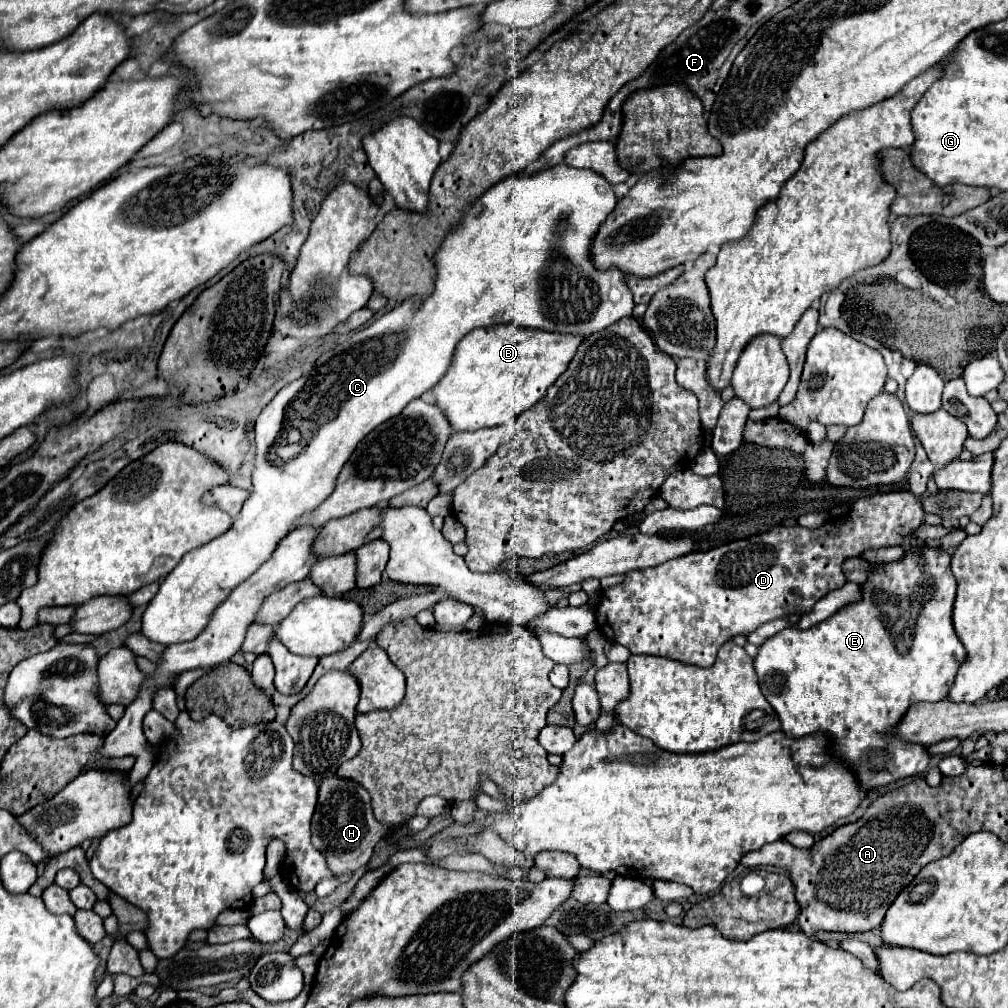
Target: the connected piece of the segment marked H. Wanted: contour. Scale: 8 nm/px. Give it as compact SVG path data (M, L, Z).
M339 774L321 780L317 810L311 820L311 840L313 846L325 856L327 866L335 876L343 876L347 872L357 872L359 868L363 868L369 862L375 844L387 834L389 828L391 826L379 822L373 816L371 796L361 784Z

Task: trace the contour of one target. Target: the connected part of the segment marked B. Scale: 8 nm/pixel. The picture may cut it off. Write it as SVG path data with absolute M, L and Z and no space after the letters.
M499 324L495 328L471 330L455 348L459 358L453 360L447 376L435 386L435 406L443 410L453 432L473 432L481 428L493 428L509 424L519 414L529 410L545 390L565 372L567 364L581 344L581 336L555 336L553 332L531 332L527 328L515 328L515 324Z

